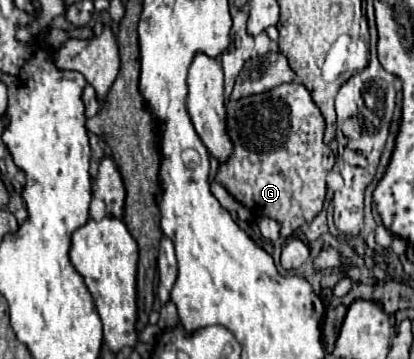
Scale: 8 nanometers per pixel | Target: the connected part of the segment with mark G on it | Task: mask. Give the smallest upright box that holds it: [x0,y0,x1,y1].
[215,82,335,238]

